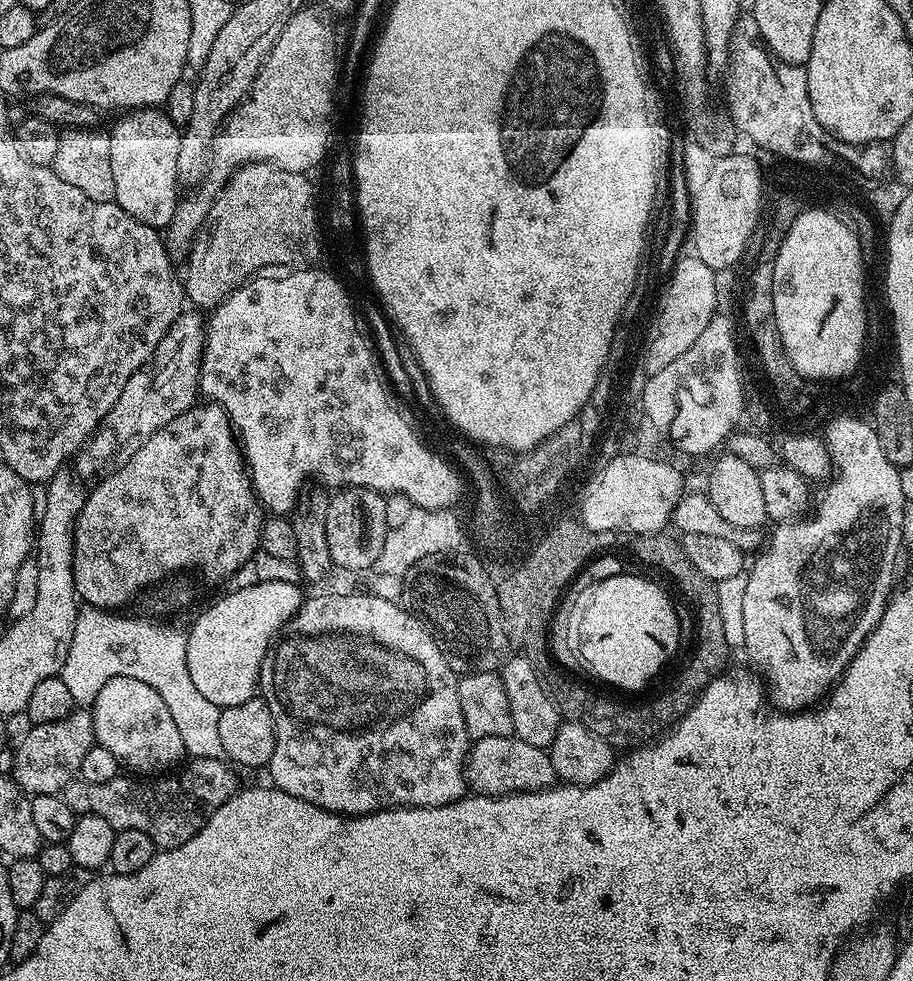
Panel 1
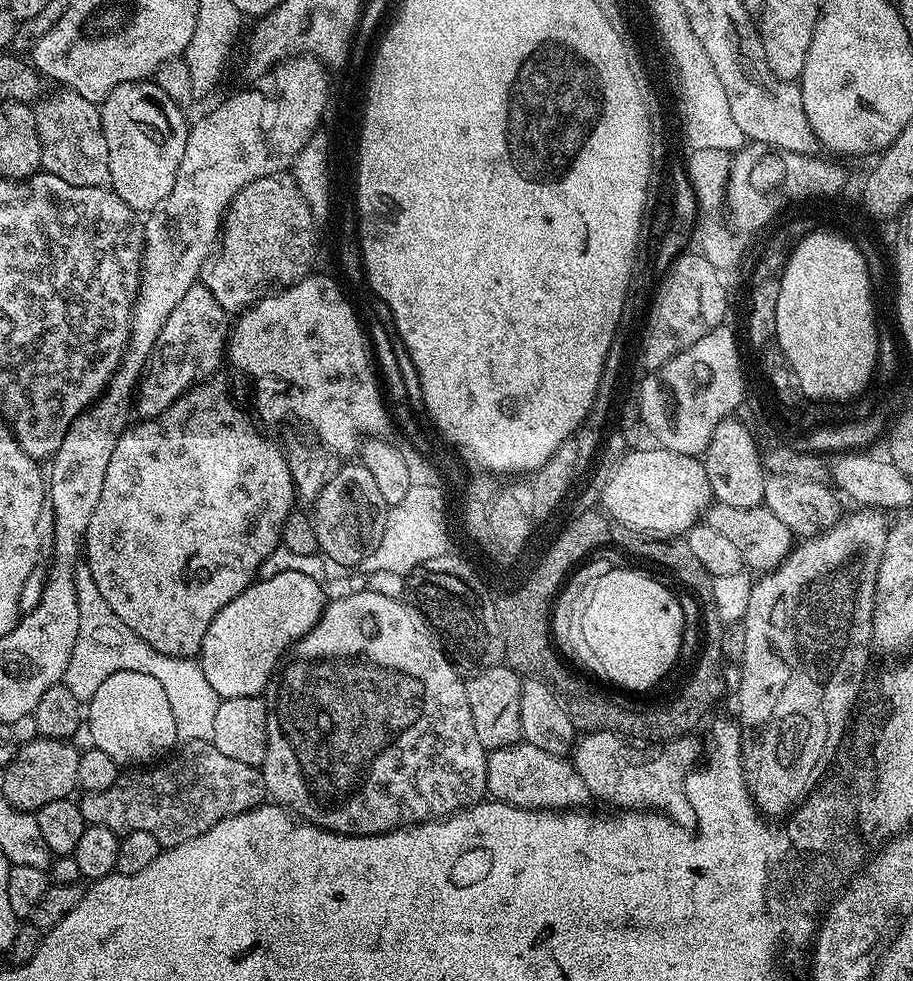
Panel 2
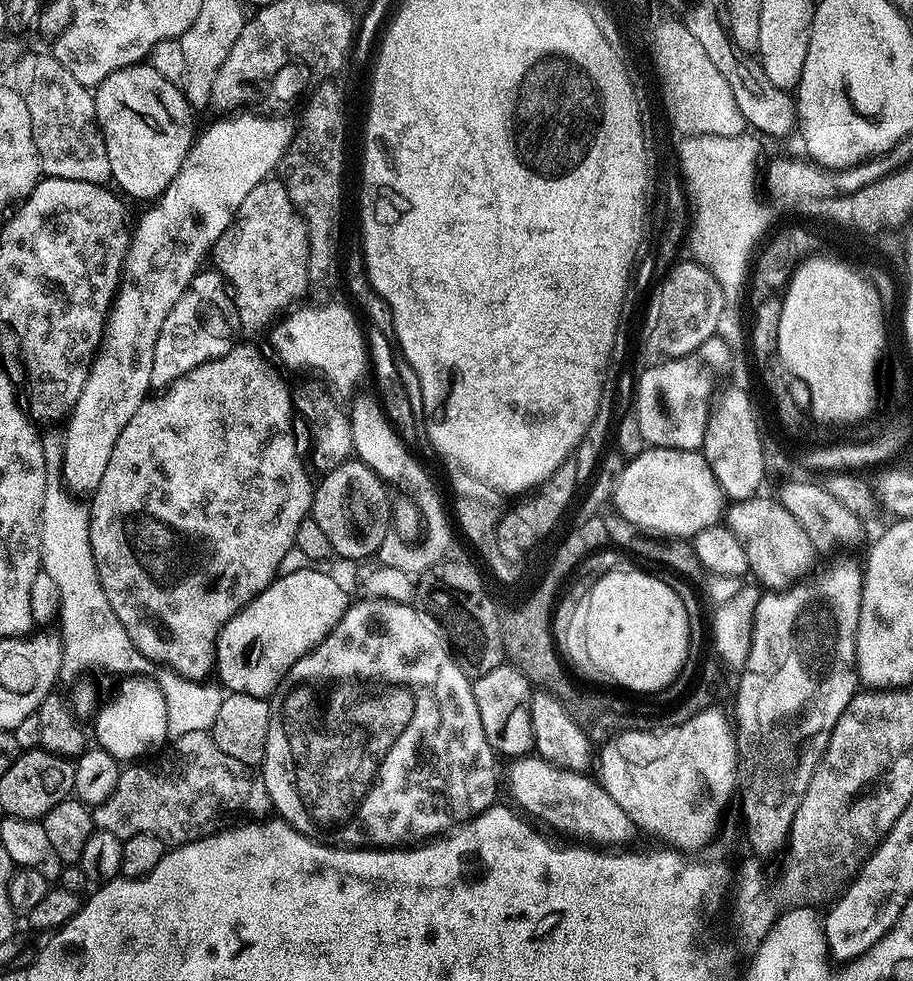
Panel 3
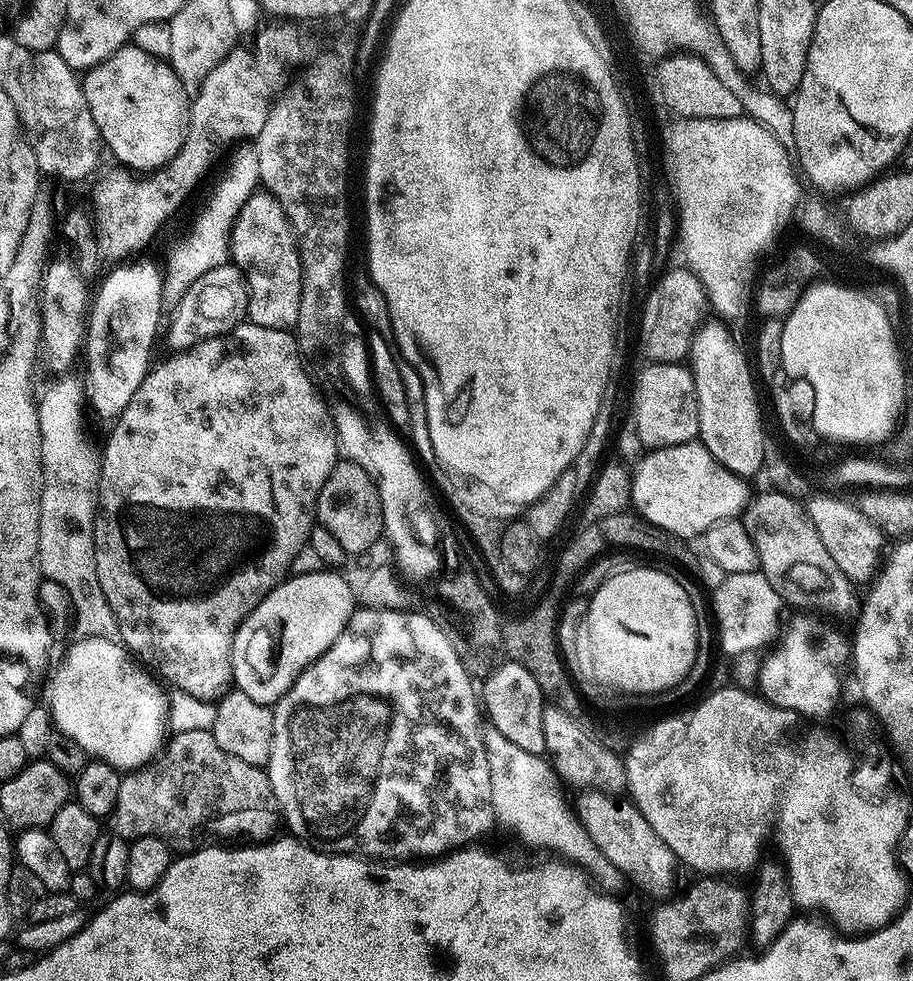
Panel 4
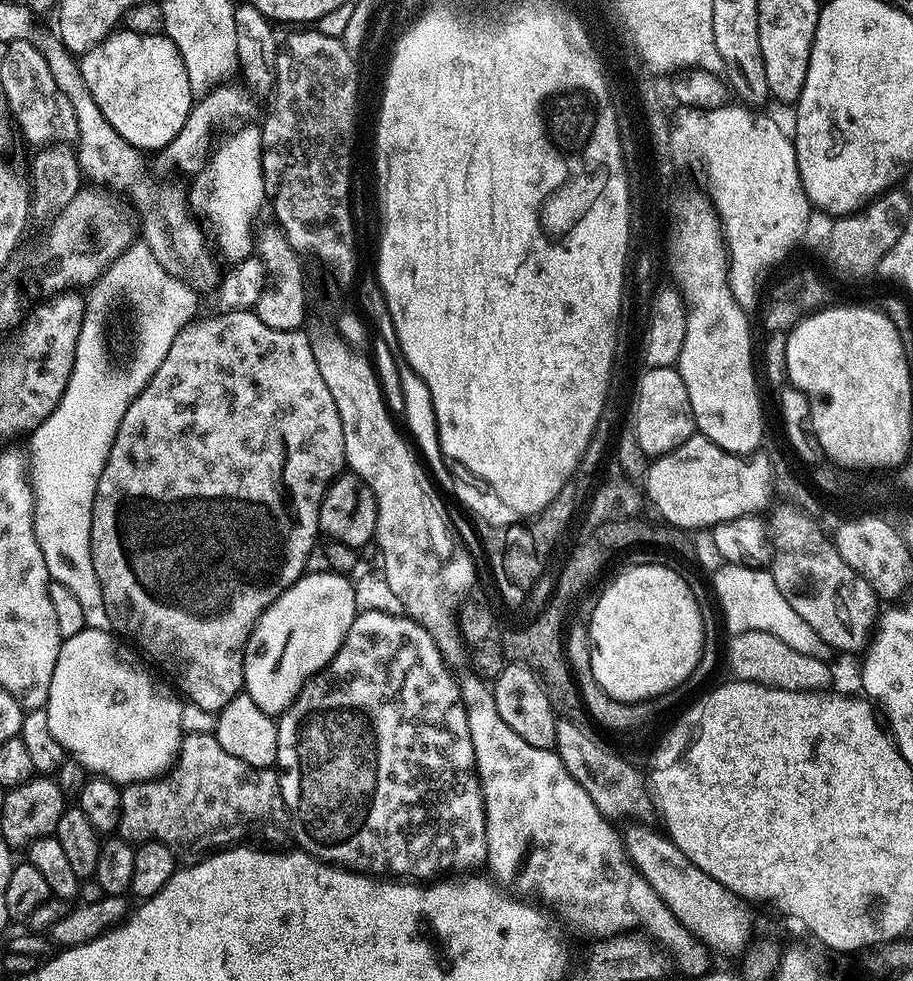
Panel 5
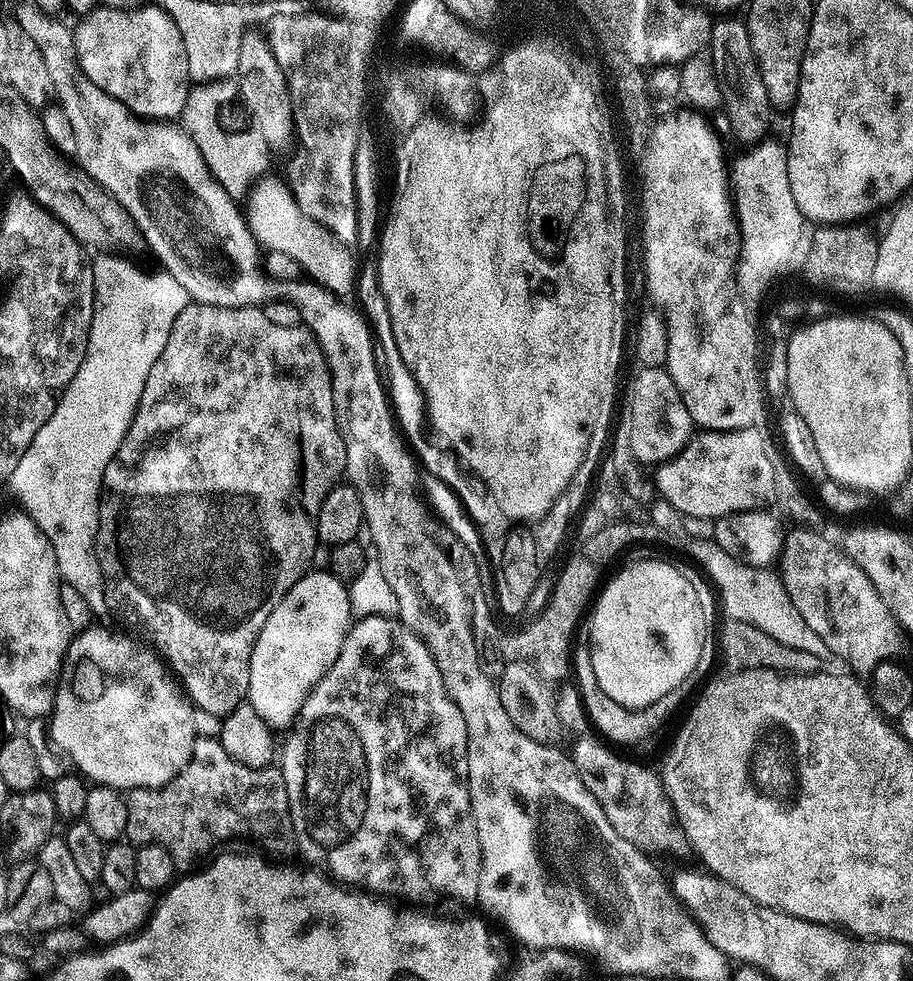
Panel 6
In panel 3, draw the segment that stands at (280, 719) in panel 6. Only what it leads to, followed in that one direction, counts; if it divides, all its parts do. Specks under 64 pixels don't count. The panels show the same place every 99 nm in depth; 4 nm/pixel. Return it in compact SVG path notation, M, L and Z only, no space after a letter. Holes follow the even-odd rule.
M304 566L297 572L285 571L277 575L271 586L262 590L247 604L242 611L234 618L226 622L226 626L220 631L220 637L216 639L216 667L215 675L220 675L219 683L228 692L245 692L251 696L271 697L280 683L284 680L285 674L302 658L311 648L317 648L330 634L330 630L342 618L347 610L350 597L344 593L344 588L332 576L324 572L315 572L315 567Z

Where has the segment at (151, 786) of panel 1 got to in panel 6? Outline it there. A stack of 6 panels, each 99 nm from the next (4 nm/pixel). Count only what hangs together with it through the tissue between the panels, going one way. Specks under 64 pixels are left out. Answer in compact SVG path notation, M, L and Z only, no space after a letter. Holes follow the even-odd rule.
M197 736L188 765L170 783L160 788L133 788L125 795L124 801L126 830L123 839L133 846L157 844L162 846L162 850L170 850L170 858L174 858L174 866L180 874L191 873L197 865L207 861L217 851L216 844L224 844L232 839L245 840L248 844L260 844L259 851L268 858L292 855L295 857L298 852L286 782L279 767L242 766L240 762L234 762L234 758L226 754L226 750L222 750L216 736Z

